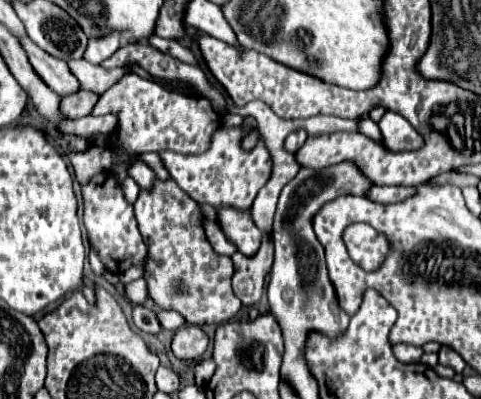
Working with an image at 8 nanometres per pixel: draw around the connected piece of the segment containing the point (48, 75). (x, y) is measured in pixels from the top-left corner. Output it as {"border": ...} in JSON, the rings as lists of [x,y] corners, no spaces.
{"border":[[[22,36],[20,44],[26,50],[26,56],[28,56],[34,72],[42,78],[42,82],[50,90],[54,90],[58,96],[68,96],[78,90],[78,82],[76,82],[74,74],[70,74],[70,68],[66,66],[64,60],[52,58],[42,48],[38,48],[28,36]]]}

